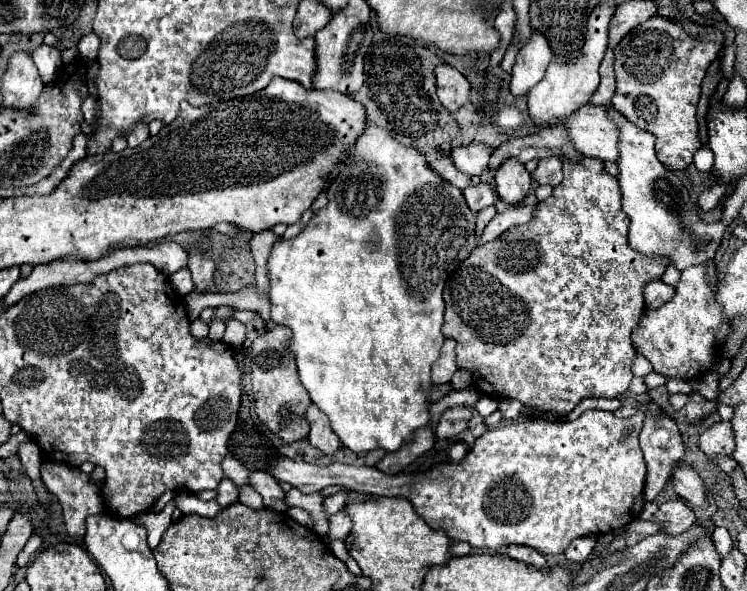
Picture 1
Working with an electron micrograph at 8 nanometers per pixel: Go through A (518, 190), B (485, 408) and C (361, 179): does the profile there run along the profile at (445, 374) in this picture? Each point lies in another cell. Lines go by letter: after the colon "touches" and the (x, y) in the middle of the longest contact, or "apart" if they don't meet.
A: apart
B: apart
C: touches (435, 361)

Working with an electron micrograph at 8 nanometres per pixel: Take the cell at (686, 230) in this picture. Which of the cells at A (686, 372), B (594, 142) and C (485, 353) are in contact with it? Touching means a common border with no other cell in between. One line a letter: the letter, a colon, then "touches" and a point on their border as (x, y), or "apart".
A: touches (693, 265)
B: touches (618, 134)
C: touches (629, 225)

